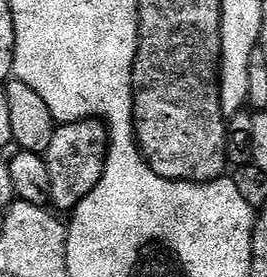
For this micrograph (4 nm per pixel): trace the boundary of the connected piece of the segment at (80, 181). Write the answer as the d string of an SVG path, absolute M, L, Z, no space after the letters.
M98 119L74 121L56 128L53 143L49 143L49 151L45 155L51 184L50 204L56 210L73 211L79 206L81 199L85 199L85 195L89 195L89 191L93 191L93 187L101 183L108 144L107 127Z

